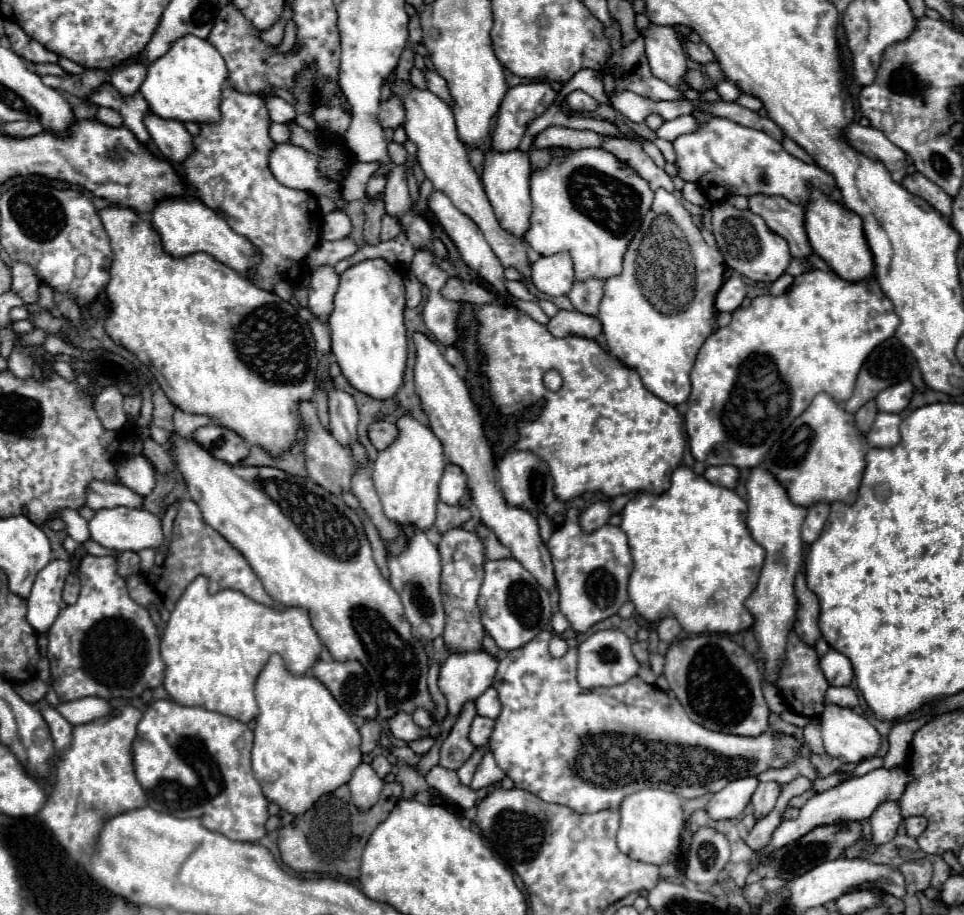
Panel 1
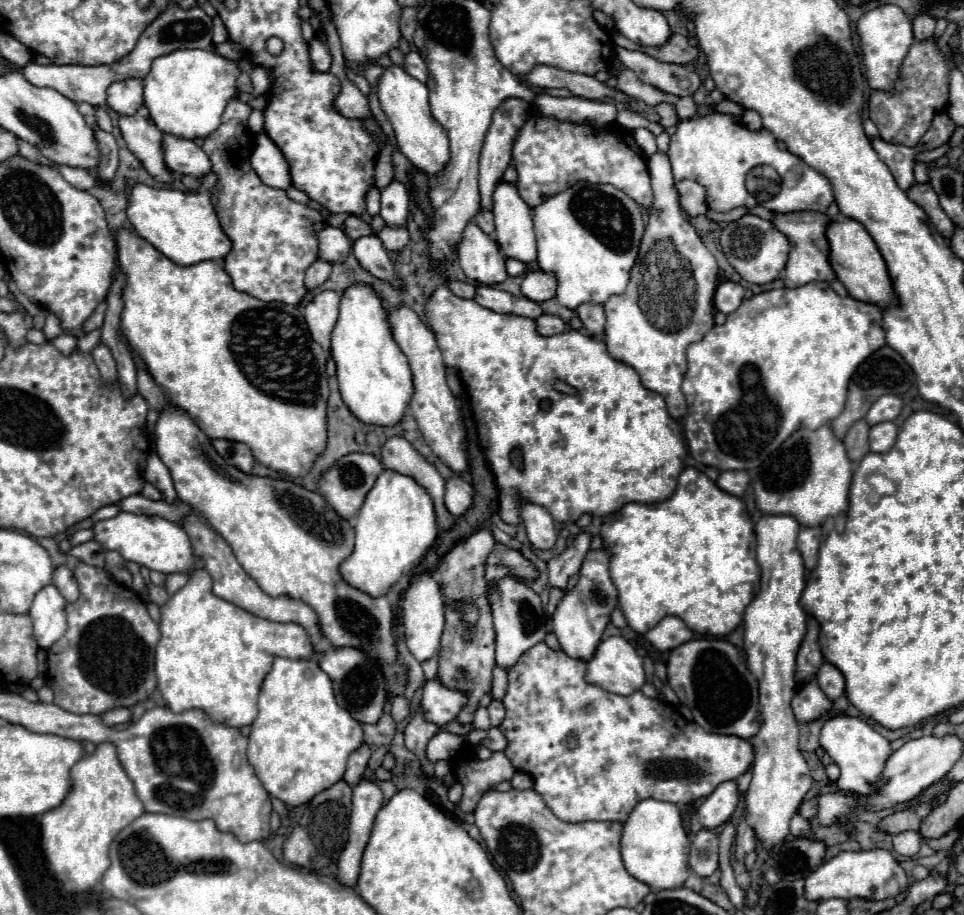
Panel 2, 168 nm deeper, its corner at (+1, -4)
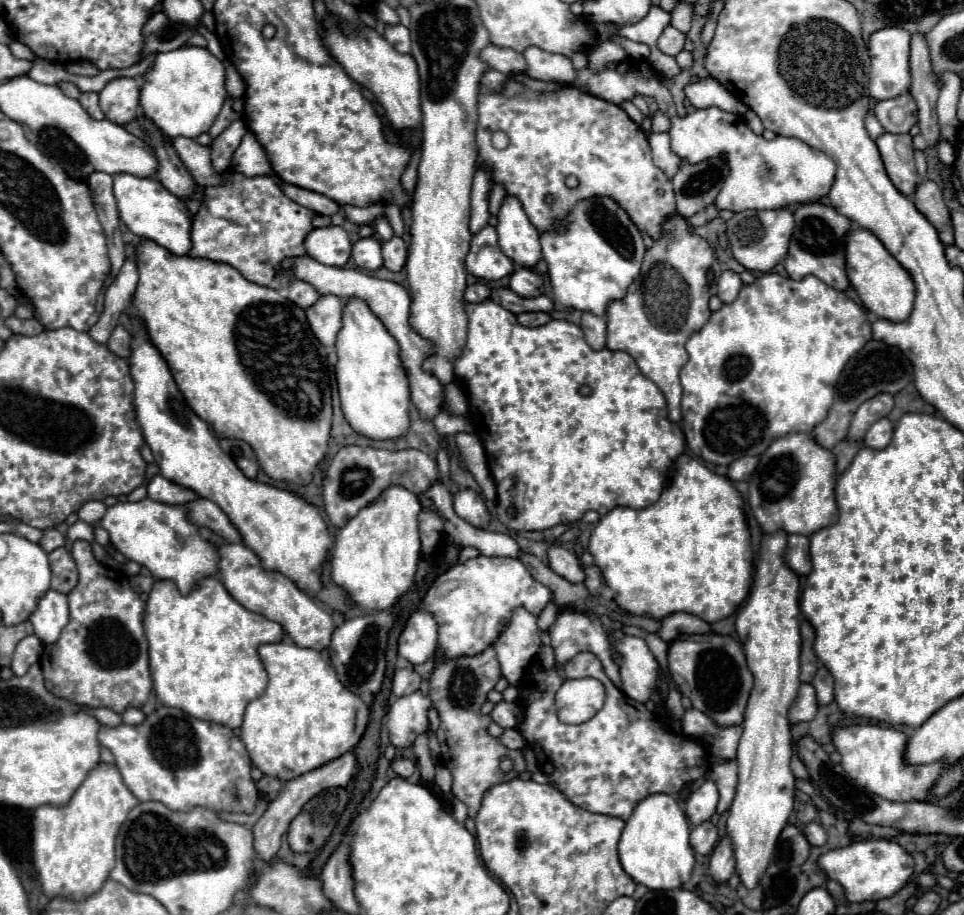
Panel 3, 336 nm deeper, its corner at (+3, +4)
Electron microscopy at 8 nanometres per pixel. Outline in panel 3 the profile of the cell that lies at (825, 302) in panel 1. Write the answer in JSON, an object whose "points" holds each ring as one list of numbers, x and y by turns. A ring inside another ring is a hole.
{"points":[[772,272,760,274,752,284,748,284,740,290,740,296,732,304,724,304,720,310,716,310,712,314,712,318,708,320,708,324,702,330,698,330,696,334,692,334,686,342,688,362,684,364,684,368,680,372,680,384,684,390,680,426,686,434,688,448,694,454,702,456,706,462,728,466,732,460,738,460,742,456,760,456,772,444,772,440,776,440,780,436,786,436,790,432,812,432,822,420,826,420,826,412,830,410,830,404,833,403,838,376,840,376,842,368,862,348,862,344,866,344,870,340,872,340,872,322,870,322,868,310,864,306,856,304,854,300,850,300,844,292,830,288,826,282,818,280,816,276,806,276,800,282,794,282,792,278,784,278,784,276,772,274]]}

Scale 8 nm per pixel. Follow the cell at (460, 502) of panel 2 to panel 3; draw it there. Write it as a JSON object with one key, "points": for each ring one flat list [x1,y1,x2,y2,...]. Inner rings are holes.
{"points":[[464,488,464,490,454,494,454,510,466,522,470,522,470,524,474,524,478,528,488,528,488,524,490,524,490,514,488,514,486,504,470,488]]}

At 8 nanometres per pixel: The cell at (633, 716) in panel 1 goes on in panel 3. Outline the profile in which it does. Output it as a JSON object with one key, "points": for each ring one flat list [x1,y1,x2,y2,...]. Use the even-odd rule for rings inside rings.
{"points":[[580,652,566,664,544,668,540,660,526,670,526,680,518,686,518,702,524,710,518,732,534,750,540,770,572,804,598,814,628,820,636,804,648,794,678,794,688,782,704,778,710,770,708,748,690,736,676,734,652,714,644,704,632,706,626,694,604,674,602,662,592,652],[592,676,606,688,606,704,584,724,570,726,558,720,554,694,568,678]]}

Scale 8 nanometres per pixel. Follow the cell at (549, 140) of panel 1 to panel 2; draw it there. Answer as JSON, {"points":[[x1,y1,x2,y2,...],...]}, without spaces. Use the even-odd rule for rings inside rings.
{"points":[[500,182,494,192,496,242,508,258,524,264,536,260,536,238,532,226,532,210,522,200,514,184]]}

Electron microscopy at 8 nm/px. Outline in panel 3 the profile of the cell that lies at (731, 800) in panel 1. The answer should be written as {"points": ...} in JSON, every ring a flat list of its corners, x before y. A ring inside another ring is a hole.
{"points":[[708,778,686,800,686,816,696,826,696,824,712,818,712,814,716,812,716,804,718,804,718,786,714,784,714,780]]}

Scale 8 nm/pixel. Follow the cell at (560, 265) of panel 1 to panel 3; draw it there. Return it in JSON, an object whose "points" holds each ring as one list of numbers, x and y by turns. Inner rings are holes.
{"points":[[518,268,512,274,512,278,510,278,510,288,518,296,524,296,524,298,544,294,544,282,542,282,542,278,534,270,530,270,530,268]]}

